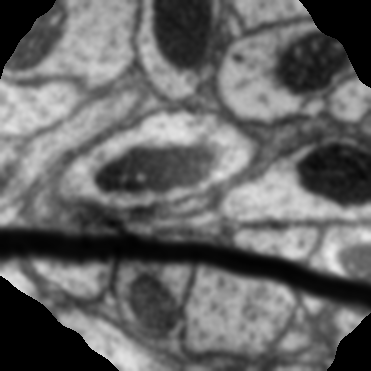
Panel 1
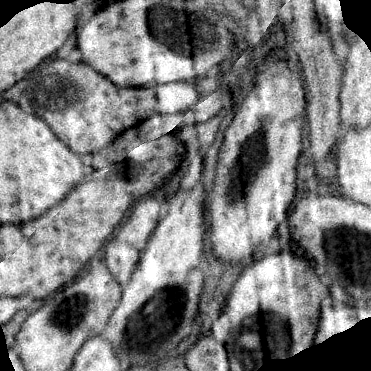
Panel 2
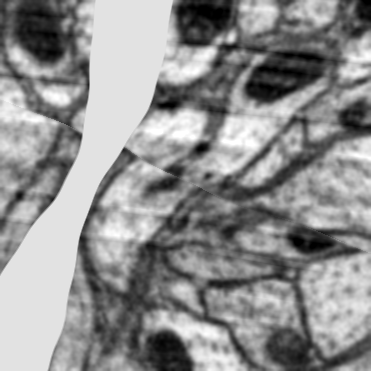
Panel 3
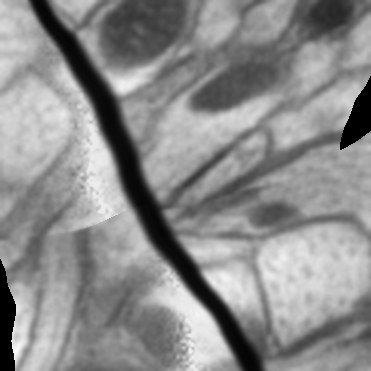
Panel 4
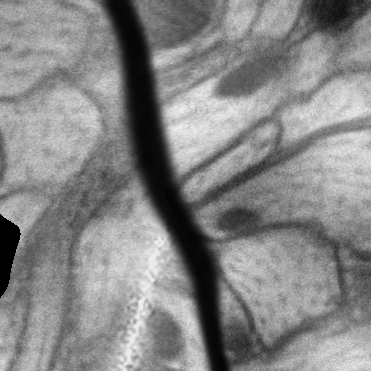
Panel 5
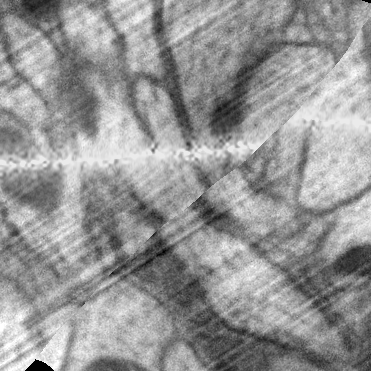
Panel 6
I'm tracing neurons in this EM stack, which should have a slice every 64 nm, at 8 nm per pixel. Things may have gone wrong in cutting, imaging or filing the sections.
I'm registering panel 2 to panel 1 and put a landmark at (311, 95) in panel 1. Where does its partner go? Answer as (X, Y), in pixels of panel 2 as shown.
(233, 336)

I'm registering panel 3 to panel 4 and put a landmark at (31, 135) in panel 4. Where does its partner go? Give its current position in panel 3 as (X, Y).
(27, 130)

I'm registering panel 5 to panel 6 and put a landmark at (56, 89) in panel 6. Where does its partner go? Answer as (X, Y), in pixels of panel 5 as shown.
(254, 47)

